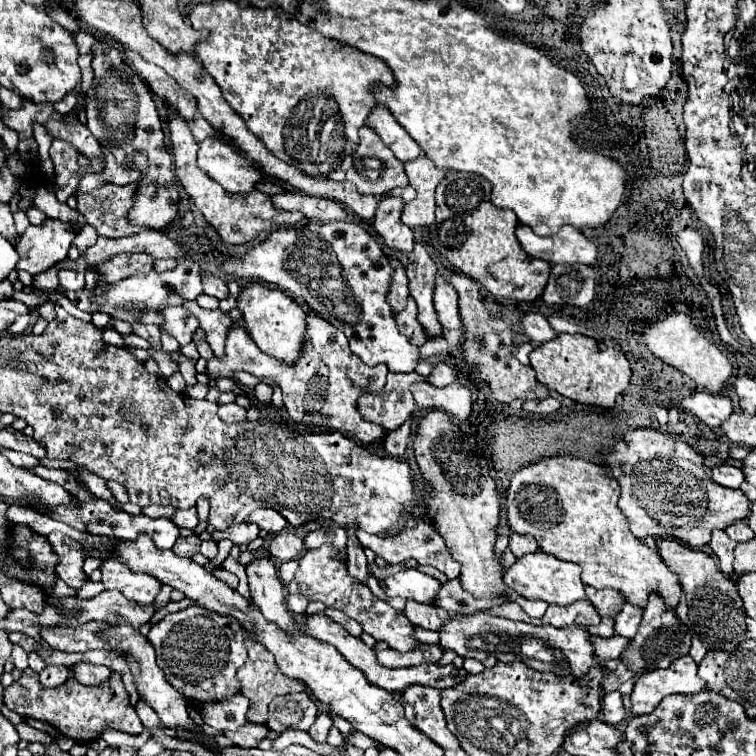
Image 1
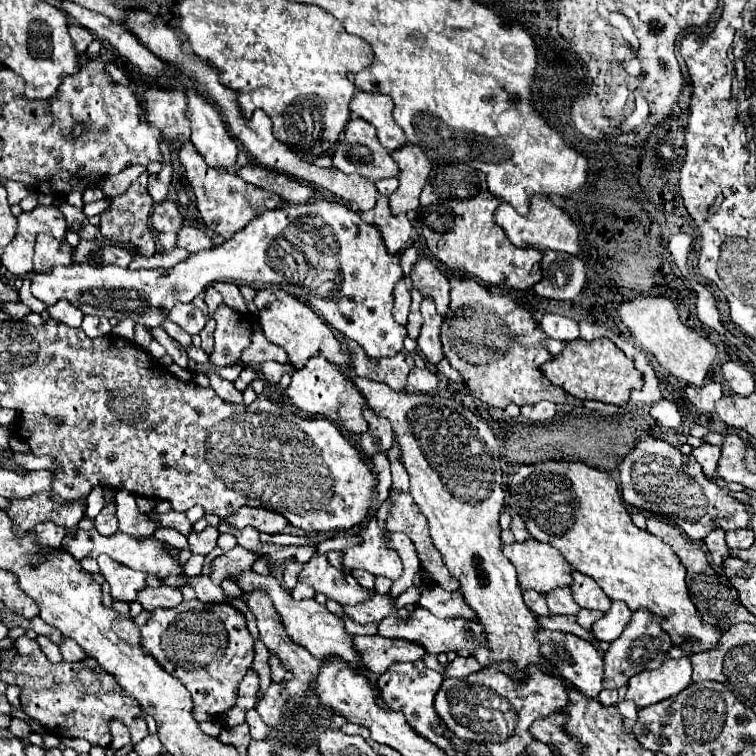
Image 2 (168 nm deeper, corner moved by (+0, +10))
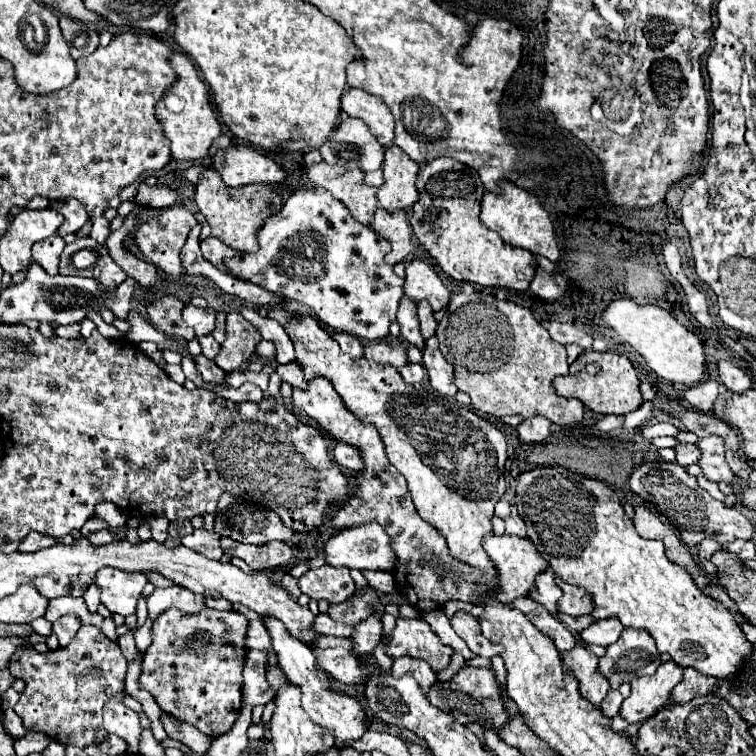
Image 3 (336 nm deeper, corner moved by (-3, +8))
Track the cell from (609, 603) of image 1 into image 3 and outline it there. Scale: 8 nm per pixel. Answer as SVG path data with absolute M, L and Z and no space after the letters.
M559 576L555 578L555 582L557 582L557 586L563 590L563 596L561 596L561 612L571 614L571 616L593 614L595 602L593 602L593 598L589 596L587 590L581 590L579 586L567 584L567 582L563 582Z

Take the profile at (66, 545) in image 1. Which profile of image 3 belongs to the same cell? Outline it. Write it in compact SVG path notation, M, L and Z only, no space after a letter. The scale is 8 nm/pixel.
M29 532L27 538L19 546L19 552L37 552L37 550L49 548L53 544L57 544L57 538L51 538L51 536L39 534L39 532Z

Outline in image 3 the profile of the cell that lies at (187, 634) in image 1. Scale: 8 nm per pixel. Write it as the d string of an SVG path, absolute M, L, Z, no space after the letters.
M165 610L151 628L151 646L143 658L139 684L151 692L163 712L195 726L207 736L225 734L241 708L241 670L245 664L247 618L235 610L209 610L181 614Z

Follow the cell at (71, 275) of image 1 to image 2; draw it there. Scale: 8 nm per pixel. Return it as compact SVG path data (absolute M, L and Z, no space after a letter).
M38 234L34 246L34 272L42 272L58 264L72 264L72 246L66 240L54 240L54 236Z

